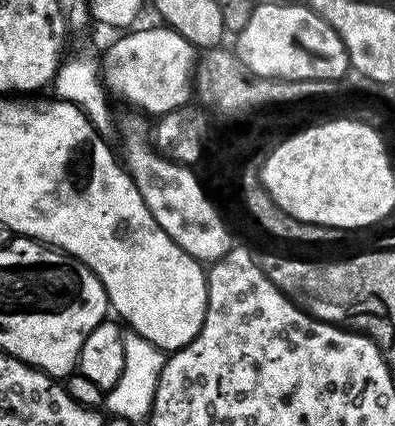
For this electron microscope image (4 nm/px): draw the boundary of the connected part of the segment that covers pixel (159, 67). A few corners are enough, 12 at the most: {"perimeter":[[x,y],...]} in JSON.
{"perimeter":[[164,24],[101,56],[102,79],[146,115],[193,96],[195,45]]}

